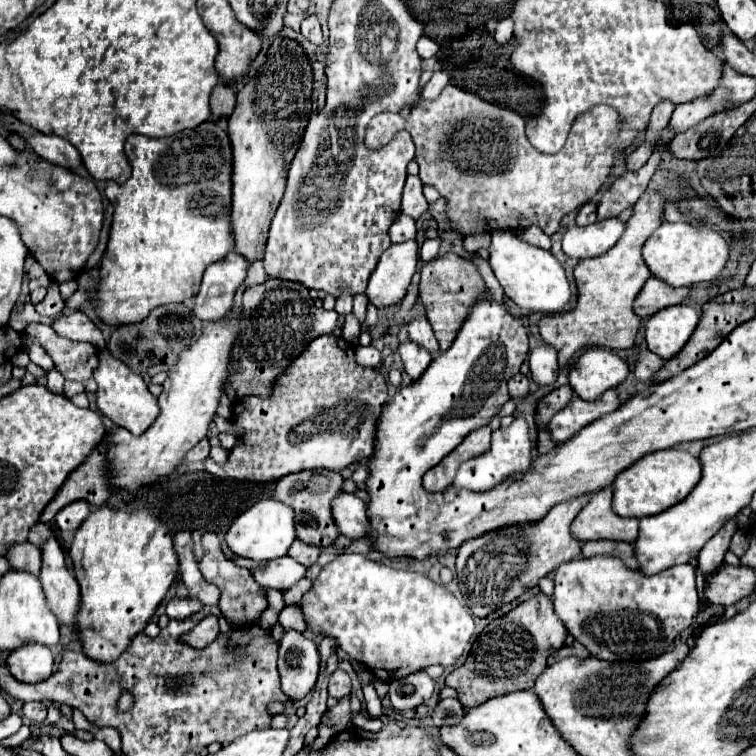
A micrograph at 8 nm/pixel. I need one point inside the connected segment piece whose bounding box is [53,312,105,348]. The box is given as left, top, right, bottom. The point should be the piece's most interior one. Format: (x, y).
(75, 325)

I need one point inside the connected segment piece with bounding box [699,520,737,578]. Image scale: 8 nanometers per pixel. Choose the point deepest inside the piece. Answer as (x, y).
(711, 556)

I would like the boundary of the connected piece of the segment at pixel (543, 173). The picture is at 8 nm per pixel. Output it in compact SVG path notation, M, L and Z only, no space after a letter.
M453 84L445 86L439 98L421 100L417 108L409 112L409 116L383 112L371 118L365 130L365 148L379 150L391 140L391 132L407 130L415 142L417 154L415 160L419 164L419 178L423 184L433 186L447 200L447 216L451 228L459 230L463 236L475 232L503 230L503 228L527 228L537 224L545 234L553 234L559 228L559 222L565 214L575 212L583 206L591 196L599 192L605 184L607 176L615 166L615 158L621 150L615 146L619 140L619 132L623 130L623 120L615 112L615 108L607 104L599 104L577 116L573 122L567 144L557 154L537 152L525 136L525 122L519 114L499 108L491 102L477 98Z

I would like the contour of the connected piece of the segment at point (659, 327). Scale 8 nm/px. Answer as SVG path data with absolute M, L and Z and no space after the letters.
M689 304L669 306L653 314L645 326L645 340L651 352L669 360L681 352L699 324L699 312Z

